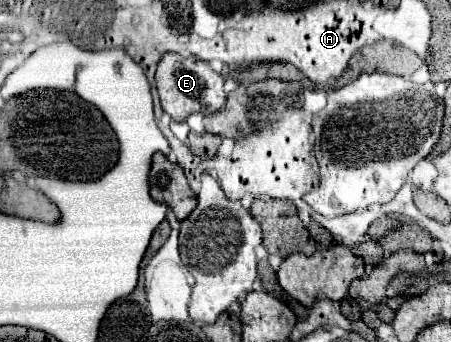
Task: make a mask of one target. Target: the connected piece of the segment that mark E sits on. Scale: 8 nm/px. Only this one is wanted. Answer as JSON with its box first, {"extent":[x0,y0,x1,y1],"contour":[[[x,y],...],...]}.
{"extent":[156,53,226,121],"contour":[[[164,53],[162,59],[158,61],[156,89],[160,95],[162,109],[174,121],[182,121],[194,111],[202,111],[202,113],[218,111],[226,101],[226,93],[222,89],[222,83],[224,83],[224,79],[220,77],[220,73],[216,73],[208,63],[204,63],[200,59],[182,57],[178,53]]]}

